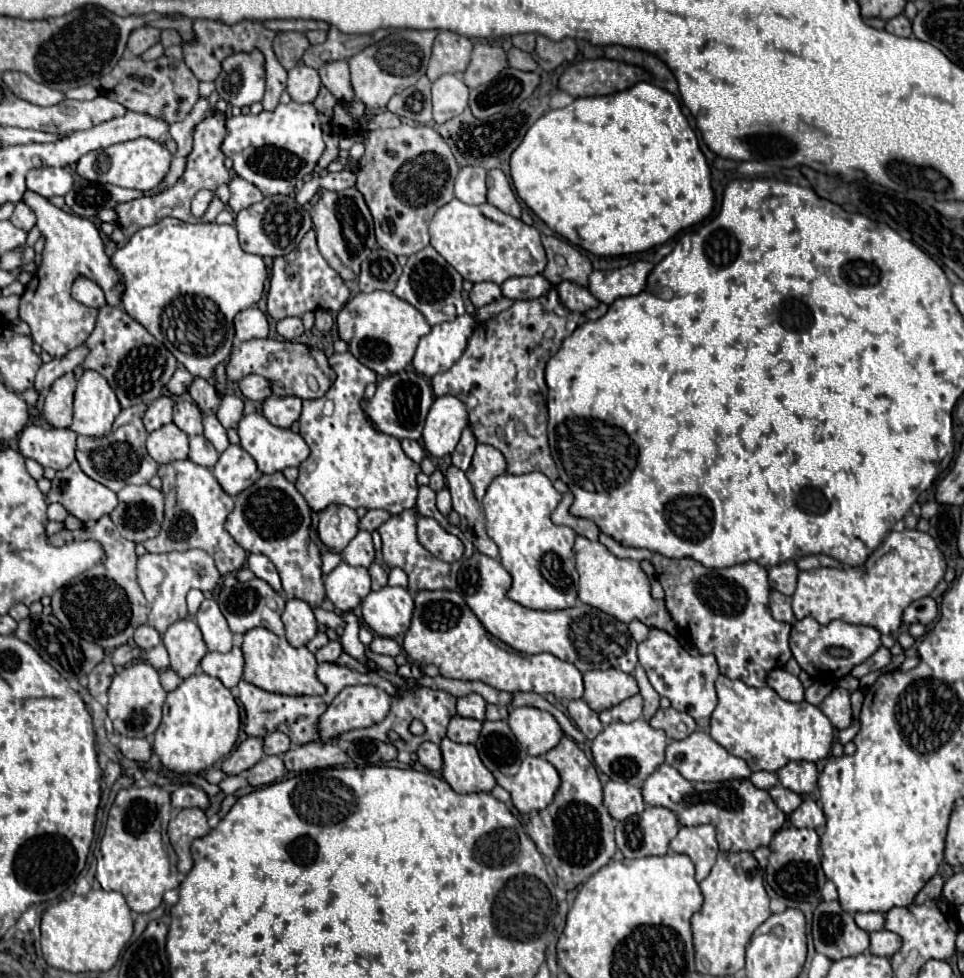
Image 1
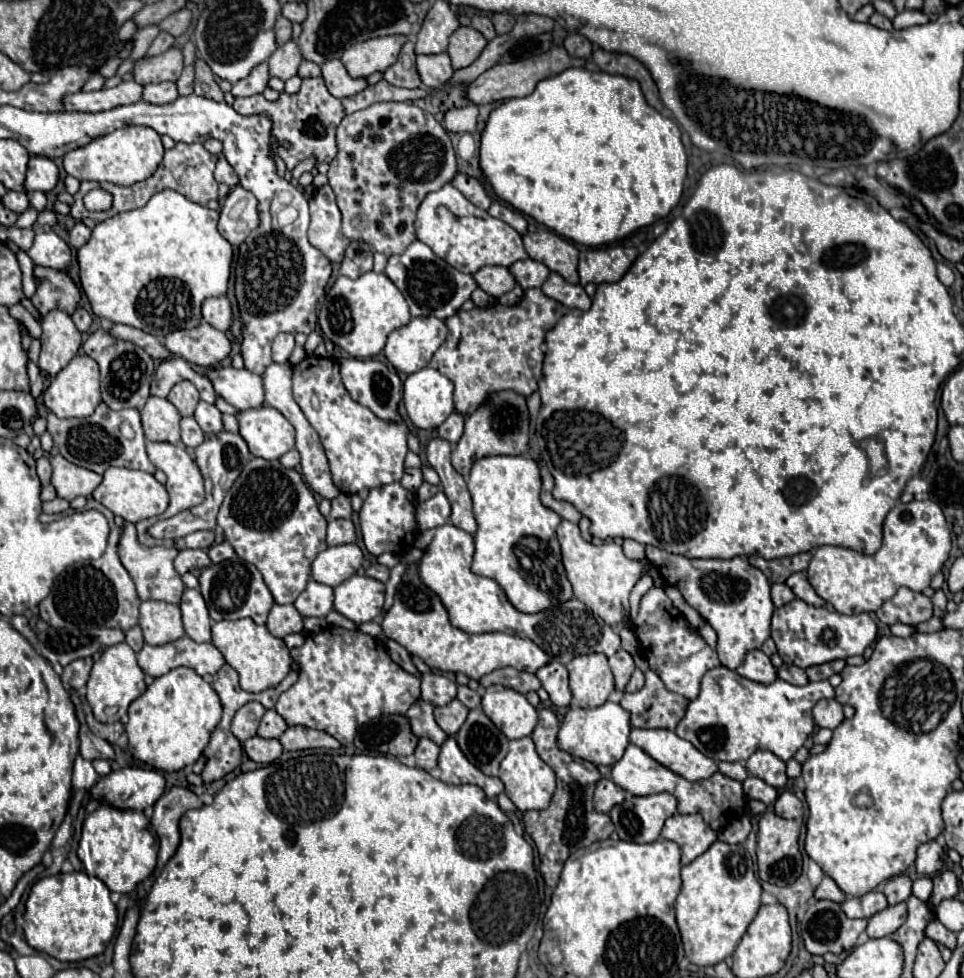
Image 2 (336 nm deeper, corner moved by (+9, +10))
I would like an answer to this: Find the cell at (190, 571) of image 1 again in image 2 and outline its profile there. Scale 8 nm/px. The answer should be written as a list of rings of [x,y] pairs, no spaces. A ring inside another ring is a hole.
[[[124,522],[122,524],[122,532],[120,532],[120,544],[118,544],[118,554],[120,554],[120,562],[124,564],[124,568],[128,570],[130,578],[136,584],[136,592],[140,596],[140,600],[164,600],[170,604],[180,604],[180,596],[184,592],[184,582],[180,578],[180,574],[174,570],[174,558],[178,556],[178,548],[166,548],[166,546],[158,546],[158,548],[144,548],[138,544],[136,540],[136,528],[132,522]]]

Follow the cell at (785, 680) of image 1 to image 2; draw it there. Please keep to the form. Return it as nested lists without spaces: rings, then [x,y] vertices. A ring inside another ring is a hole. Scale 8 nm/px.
[[[762,650],[746,652],[744,662],[734,672],[748,678],[748,680],[760,682],[760,684],[770,684],[770,682],[774,682],[778,678],[776,668],[772,666],[770,658]]]

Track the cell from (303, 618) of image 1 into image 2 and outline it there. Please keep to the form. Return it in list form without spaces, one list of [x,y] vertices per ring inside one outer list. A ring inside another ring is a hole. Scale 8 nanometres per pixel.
[[[292,604],[286,606],[272,606],[268,620],[266,620],[266,628],[270,630],[272,636],[276,638],[284,638],[292,632],[302,632],[302,616],[298,614],[298,610]]]

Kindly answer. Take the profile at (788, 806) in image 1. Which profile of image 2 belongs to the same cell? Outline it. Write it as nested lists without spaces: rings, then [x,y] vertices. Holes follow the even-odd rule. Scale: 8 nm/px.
[[[748,776],[744,782],[742,782],[742,788],[744,788],[744,794],[746,798],[750,800],[760,800],[764,804],[772,804],[776,798],[778,798],[778,790],[768,786],[764,780],[756,778],[756,776]]]

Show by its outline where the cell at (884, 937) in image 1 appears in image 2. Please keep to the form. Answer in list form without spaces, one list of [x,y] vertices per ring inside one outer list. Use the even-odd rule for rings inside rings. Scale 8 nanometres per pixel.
[[[906,902],[896,904],[896,906],[888,906],[888,908],[884,908],[882,912],[874,914],[874,916],[868,920],[866,934],[868,934],[870,938],[890,936],[890,934],[894,934],[894,932],[904,924],[906,916],[908,916]]]

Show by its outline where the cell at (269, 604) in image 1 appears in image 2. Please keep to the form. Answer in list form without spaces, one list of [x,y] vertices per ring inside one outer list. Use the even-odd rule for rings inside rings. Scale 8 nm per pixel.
[[[238,558],[220,562],[220,564],[210,564],[200,572],[198,582],[200,582],[200,594],[206,600],[212,620],[252,618],[256,624],[264,624],[270,608],[274,606],[274,598],[270,596],[270,590],[266,588],[258,568]]]

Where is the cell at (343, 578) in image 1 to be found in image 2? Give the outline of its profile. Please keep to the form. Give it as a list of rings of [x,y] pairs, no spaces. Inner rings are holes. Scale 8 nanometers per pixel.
[[[356,544],[330,546],[316,556],[312,564],[312,578],[326,586],[338,586],[358,572],[364,554]]]

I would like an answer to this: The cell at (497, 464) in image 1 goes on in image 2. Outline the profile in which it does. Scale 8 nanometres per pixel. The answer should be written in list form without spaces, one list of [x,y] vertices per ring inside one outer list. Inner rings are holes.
[[[500,390],[488,394],[488,398],[466,416],[464,434],[452,450],[452,466],[458,474],[468,478],[470,466],[474,460],[494,454],[522,454],[530,450],[530,414],[526,406],[526,396],[516,394],[514,390]]]

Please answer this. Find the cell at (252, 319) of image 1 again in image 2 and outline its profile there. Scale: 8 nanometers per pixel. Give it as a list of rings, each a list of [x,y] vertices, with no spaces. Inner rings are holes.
[[[226,296],[206,298],[206,300],[202,302],[202,318],[204,318],[210,326],[226,332],[226,330],[230,328],[230,322],[232,322],[232,308],[230,308],[228,298],[226,298]]]

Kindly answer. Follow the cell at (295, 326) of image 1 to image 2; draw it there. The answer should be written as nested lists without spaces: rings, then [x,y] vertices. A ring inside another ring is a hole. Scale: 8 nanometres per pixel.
[[[278,334],[274,344],[272,344],[272,360],[278,364],[286,364],[292,350],[294,350],[294,336]]]

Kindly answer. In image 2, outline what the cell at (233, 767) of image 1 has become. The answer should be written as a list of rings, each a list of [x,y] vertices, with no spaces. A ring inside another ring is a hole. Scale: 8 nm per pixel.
[[[248,702],[248,704],[244,704],[244,706],[236,712],[236,716],[234,716],[234,720],[232,720],[232,734],[234,734],[240,742],[244,742],[244,740],[248,740],[250,736],[254,736],[256,730],[258,730],[260,718],[264,716],[264,712],[266,712],[266,708],[264,708],[260,702]]]

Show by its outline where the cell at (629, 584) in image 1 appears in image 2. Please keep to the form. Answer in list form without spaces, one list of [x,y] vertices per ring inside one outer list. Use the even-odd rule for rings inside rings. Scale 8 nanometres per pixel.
[[[562,520],[562,524],[556,528],[556,536],[562,546],[562,562],[566,568],[566,576],[572,582],[574,596],[580,602],[584,602],[594,614],[602,616],[606,624],[624,626],[630,610],[628,594],[646,572],[646,564],[642,560],[626,558],[622,548],[614,542],[606,542],[602,546],[594,546],[592,542],[586,542],[580,536],[578,524],[568,520]]]

